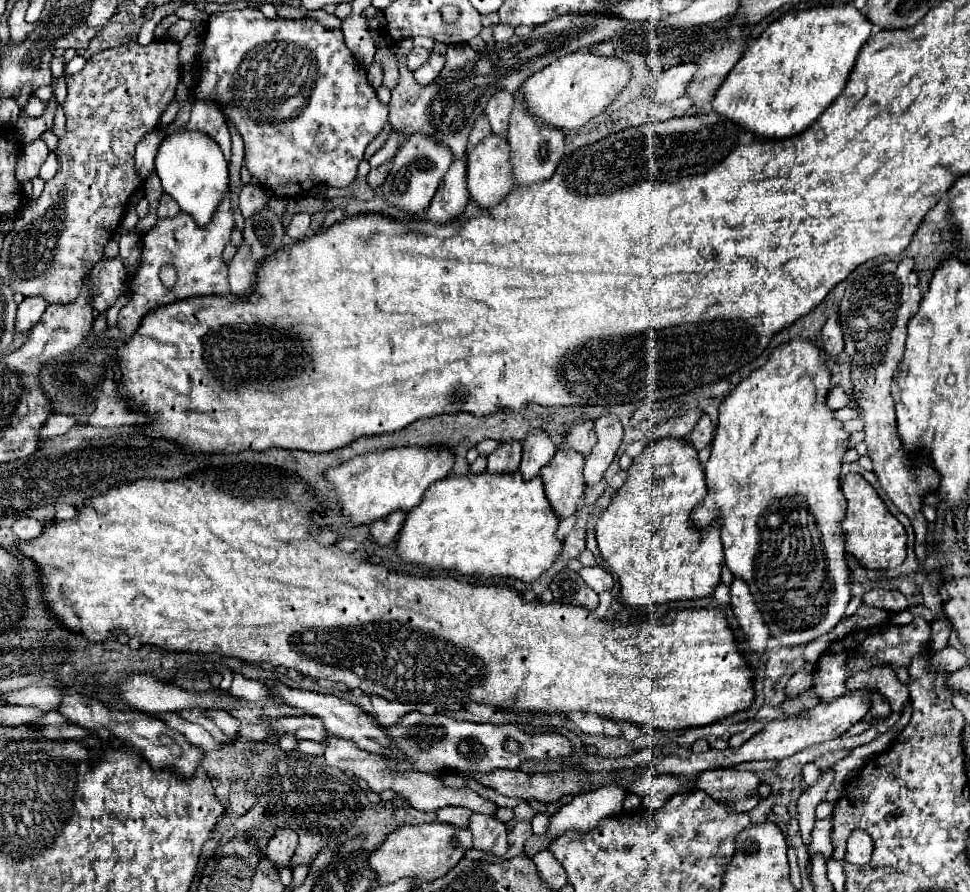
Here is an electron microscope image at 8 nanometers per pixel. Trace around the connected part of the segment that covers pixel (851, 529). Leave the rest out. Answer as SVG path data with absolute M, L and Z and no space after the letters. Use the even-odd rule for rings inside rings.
M848 472L842 480L842 494L846 496L846 514L842 520L846 552L868 570L888 570L900 566L906 558L906 530L888 512L876 490L860 474Z

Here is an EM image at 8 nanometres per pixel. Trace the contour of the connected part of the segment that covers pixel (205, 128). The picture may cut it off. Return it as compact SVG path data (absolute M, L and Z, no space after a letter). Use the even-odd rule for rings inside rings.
M194 100L192 104L192 116L186 126L188 130L198 130L208 134L212 140L216 140L224 152L224 158L230 162L230 132L226 126L226 120L222 112L218 110L216 102L212 100Z

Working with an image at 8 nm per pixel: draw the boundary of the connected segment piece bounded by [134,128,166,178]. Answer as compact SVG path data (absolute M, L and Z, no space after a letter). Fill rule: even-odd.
M156 128L152 132L148 132L136 146L136 170L138 174L144 178L148 174L154 172L154 156L156 156L156 150L162 142L162 138L166 136L166 130L164 128Z

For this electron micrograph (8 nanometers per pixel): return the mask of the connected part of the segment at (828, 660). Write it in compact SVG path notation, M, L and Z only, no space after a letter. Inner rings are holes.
M914 618L908 626L888 626L882 634L870 634L868 630L852 632L844 640L834 642L818 660L814 672L812 690L820 696L822 702L830 702L838 696L844 696L848 690L844 686L846 678L858 670L868 670L872 666L892 664L892 666L908 666L910 660L926 650L926 642L930 638L930 624L924 618Z

